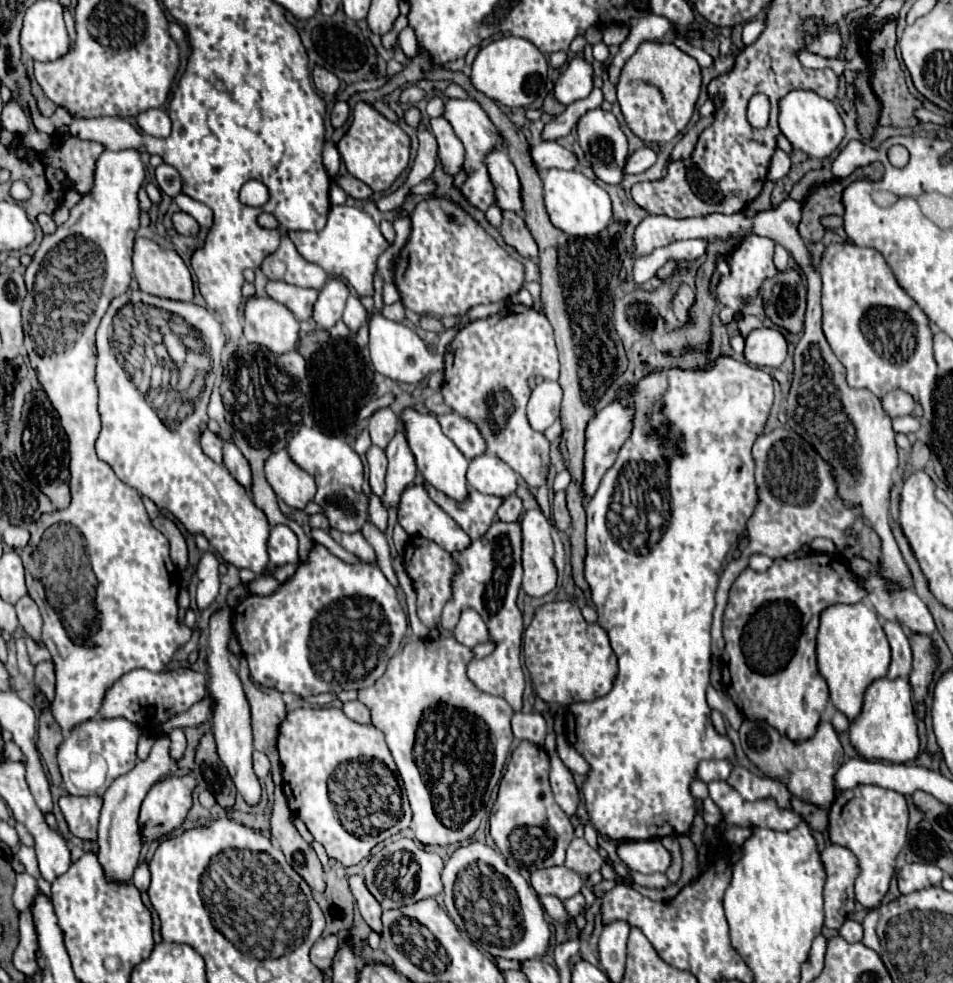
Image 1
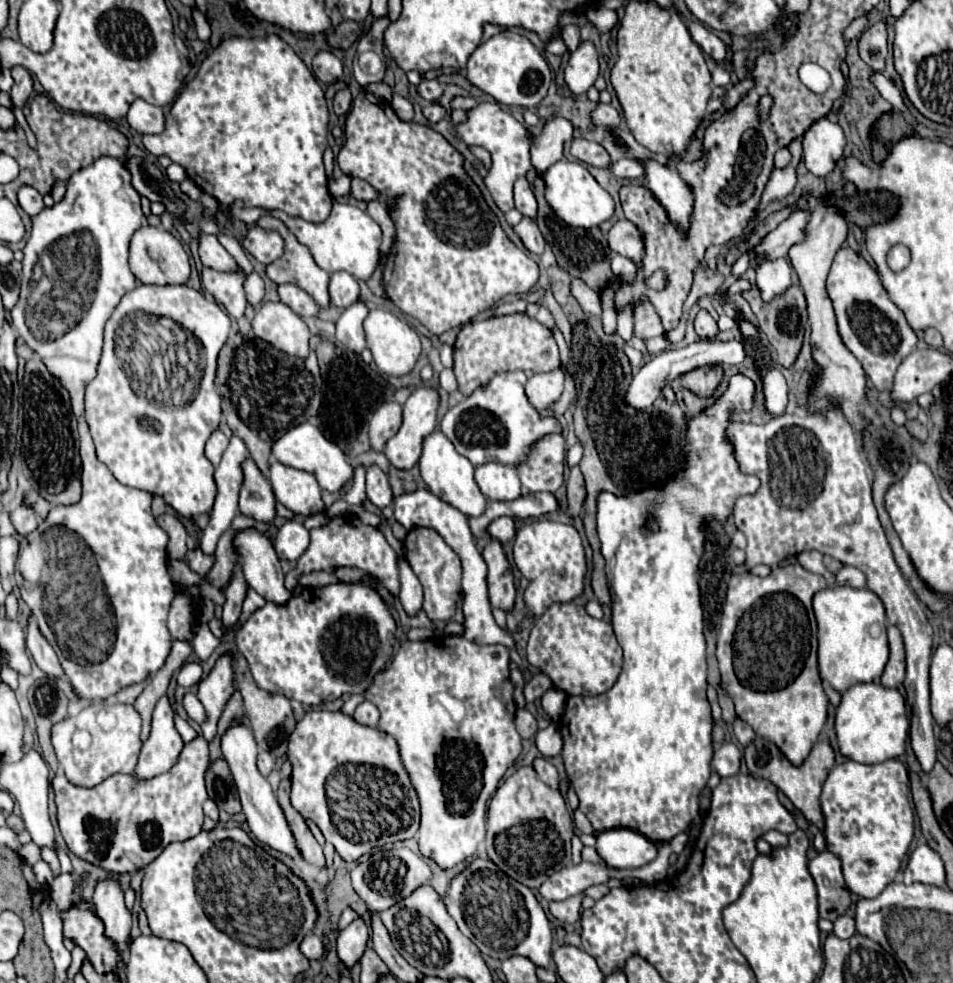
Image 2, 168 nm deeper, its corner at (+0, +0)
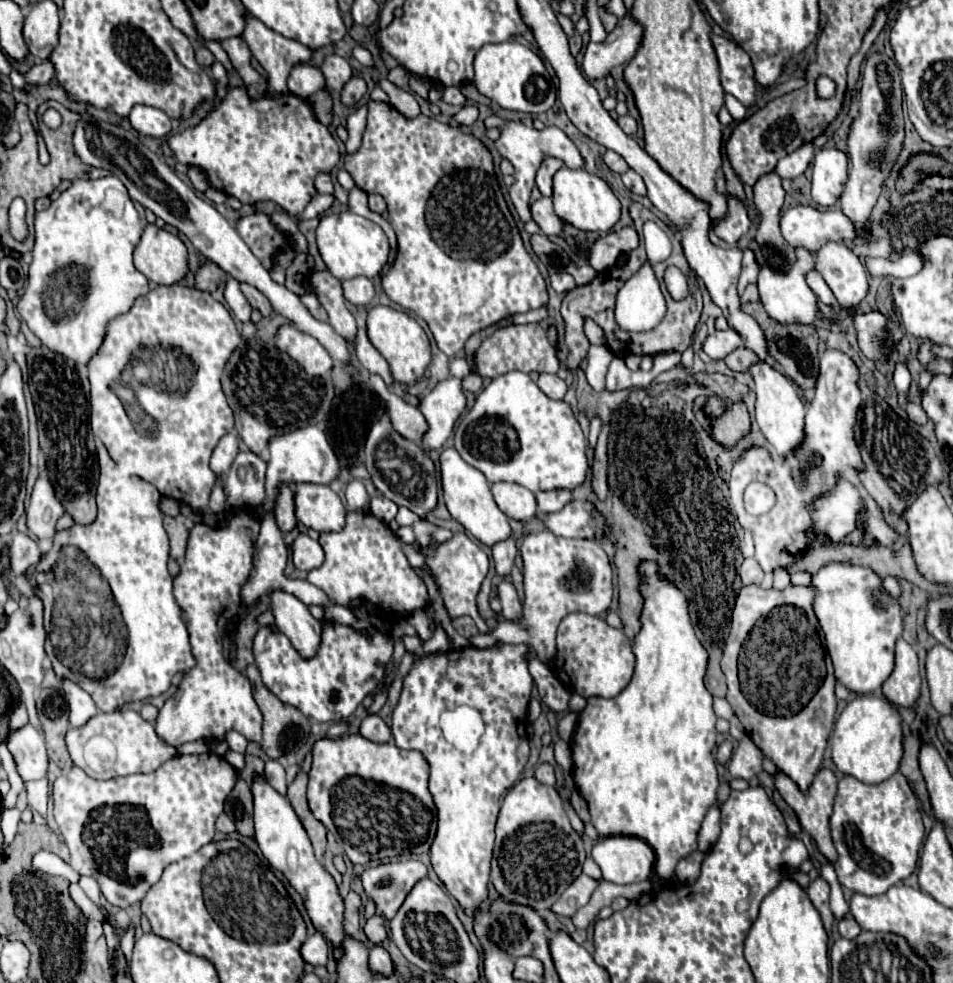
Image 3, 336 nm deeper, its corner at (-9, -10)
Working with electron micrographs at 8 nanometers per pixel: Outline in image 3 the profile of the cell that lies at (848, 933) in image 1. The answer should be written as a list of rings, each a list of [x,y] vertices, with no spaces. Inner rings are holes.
[[[843,917],[843,919],[839,921],[839,933],[841,933],[841,937],[845,937],[845,939],[855,939],[855,937],[861,933],[861,927],[855,923],[853,917]]]

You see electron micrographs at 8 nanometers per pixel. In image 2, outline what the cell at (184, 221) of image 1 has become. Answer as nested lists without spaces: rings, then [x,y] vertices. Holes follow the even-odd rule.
[[[200,233],[198,243],[200,243],[200,259],[202,259],[204,267],[212,267],[216,271],[234,271],[234,269],[240,269],[236,265],[236,261],[230,257],[230,253],[220,245],[216,235]]]

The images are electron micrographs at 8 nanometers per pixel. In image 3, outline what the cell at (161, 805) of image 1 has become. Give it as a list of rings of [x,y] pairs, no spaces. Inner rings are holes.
[[[211,751],[203,755],[177,755],[153,773],[125,775],[107,781],[91,779],[83,769],[71,767],[67,773],[55,779],[51,789],[53,817],[69,847],[69,865],[81,875],[93,877],[111,905],[127,909],[139,903],[149,887],[159,881],[167,865],[193,855],[203,845],[213,841],[215,819],[223,813],[225,799],[235,781],[235,767]]]

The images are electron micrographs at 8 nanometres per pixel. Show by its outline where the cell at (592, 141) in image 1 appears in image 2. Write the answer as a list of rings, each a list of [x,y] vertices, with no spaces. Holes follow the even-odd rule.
[[[598,103],[598,107],[592,111],[592,123],[598,127],[616,127],[620,123],[620,115],[612,105]]]

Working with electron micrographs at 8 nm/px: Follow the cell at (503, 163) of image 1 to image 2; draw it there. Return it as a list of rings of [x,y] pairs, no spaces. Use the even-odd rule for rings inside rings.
[[[518,177],[516,183],[514,183],[514,203],[516,203],[516,209],[526,215],[526,217],[536,217],[536,199],[534,199],[534,193],[526,181],[526,177]]]

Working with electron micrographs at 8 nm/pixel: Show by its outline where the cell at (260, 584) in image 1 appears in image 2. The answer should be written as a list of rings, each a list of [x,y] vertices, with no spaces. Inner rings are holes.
[[[348,513],[348,515],[342,515],[342,517],[334,517],[326,525],[310,531],[310,547],[298,559],[298,567],[286,575],[284,585],[286,585],[288,591],[294,591],[294,583],[298,581],[296,579],[298,575],[308,573],[308,571],[316,571],[316,569],[332,571],[332,567],[346,565],[346,567],[358,567],[366,573],[376,575],[392,595],[398,595],[400,581],[397,562],[398,555],[388,541],[384,539],[384,535],[376,527],[364,525],[358,519],[358,515]]]

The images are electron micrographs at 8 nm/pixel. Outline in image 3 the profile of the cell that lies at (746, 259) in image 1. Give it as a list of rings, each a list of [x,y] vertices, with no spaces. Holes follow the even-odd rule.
[[[835,205],[833,209],[829,209],[825,213],[821,213],[813,207],[793,207],[781,215],[781,233],[791,247],[805,247],[811,253],[815,253],[827,241],[851,241],[857,237],[871,241],[871,225],[867,221],[861,225],[853,223],[847,215],[843,215],[839,205]]]

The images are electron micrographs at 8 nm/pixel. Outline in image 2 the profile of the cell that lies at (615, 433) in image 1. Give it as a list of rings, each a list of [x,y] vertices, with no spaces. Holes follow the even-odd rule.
[[[696,341],[692,345],[686,345],[682,349],[676,349],[676,351],[666,351],[666,353],[660,353],[656,355],[654,359],[650,359],[632,379],[628,391],[626,391],[626,397],[624,397],[624,403],[630,405],[632,409],[636,409],[638,413],[644,413],[652,407],[654,399],[660,395],[662,387],[670,381],[670,379],[676,379],[680,377],[682,373],[694,369],[694,367],[704,367],[704,365],[718,365],[718,363],[730,363],[730,365],[738,365],[746,359],[746,345],[744,341]]]

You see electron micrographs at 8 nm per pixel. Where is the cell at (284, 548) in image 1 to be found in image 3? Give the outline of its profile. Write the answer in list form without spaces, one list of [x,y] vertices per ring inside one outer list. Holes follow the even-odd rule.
[[[303,533],[295,539],[295,543],[291,545],[291,551],[293,551],[295,567],[303,569],[303,571],[317,569],[325,561],[323,547],[315,539],[311,539],[309,535],[303,535]]]

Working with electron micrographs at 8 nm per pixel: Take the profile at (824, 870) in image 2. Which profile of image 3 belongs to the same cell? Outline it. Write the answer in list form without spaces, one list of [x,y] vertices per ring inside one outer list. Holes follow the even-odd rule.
[[[817,877],[815,881],[811,881],[811,885],[807,887],[807,895],[811,899],[811,903],[815,905],[815,909],[821,913],[823,925],[829,931],[833,925],[833,913],[829,909],[829,885],[823,877]]]

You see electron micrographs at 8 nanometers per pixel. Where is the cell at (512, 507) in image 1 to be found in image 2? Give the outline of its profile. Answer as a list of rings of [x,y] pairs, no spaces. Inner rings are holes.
[[[498,517],[488,525],[488,535],[490,537],[498,537],[500,541],[510,541],[516,535],[516,527],[514,521],[510,517]]]

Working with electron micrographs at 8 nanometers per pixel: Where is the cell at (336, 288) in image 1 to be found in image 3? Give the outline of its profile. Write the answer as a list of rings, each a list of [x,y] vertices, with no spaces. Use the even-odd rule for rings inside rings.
[[[355,277],[343,281],[343,295],[353,305],[367,305],[375,297],[373,281],[367,277]]]

